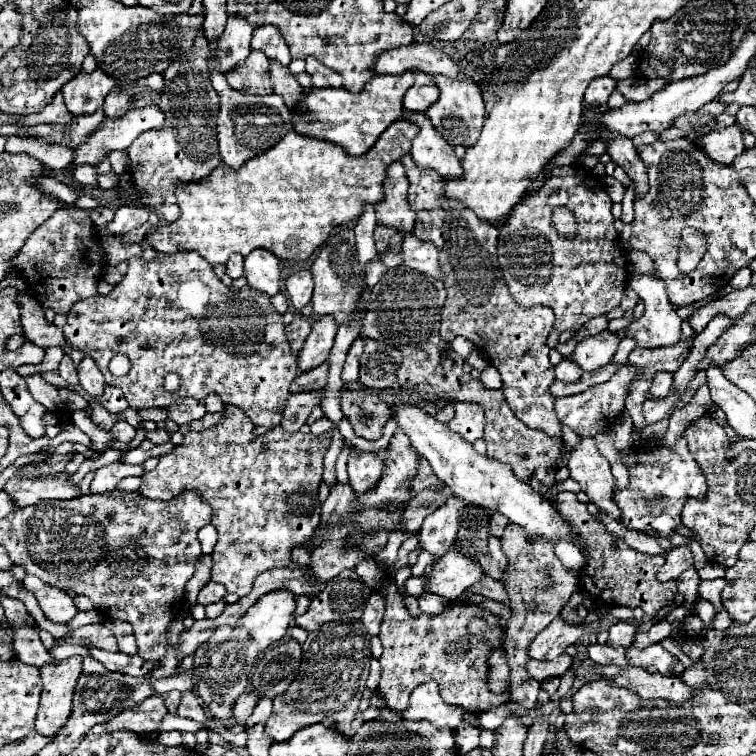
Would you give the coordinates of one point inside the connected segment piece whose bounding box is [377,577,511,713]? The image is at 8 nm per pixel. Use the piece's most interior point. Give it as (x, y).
(416, 648)

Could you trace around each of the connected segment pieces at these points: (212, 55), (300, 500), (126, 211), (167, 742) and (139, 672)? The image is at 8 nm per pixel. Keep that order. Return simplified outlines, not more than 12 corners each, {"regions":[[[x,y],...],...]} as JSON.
{"regions":[[[217,71],[219,153],[229,167],[273,147],[291,129],[275,93],[245,97]],[[239,407],[143,473],[197,491],[211,581],[249,595],[321,513],[329,433],[255,435]],[[133,203],[115,209],[107,229],[113,235],[129,233],[149,217],[145,205]],[[179,731],[162,732],[158,741],[165,746],[182,745]],[[91,647],[91,657],[109,671],[147,677],[159,663],[139,655],[107,653]]]}

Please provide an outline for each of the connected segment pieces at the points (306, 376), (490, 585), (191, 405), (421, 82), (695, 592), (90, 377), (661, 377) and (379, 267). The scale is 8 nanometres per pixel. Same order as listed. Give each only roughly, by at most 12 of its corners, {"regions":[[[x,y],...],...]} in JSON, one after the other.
{"regions":[[[327,363],[299,373],[291,393],[323,389]],[[485,576],[466,590],[510,605],[504,586]],[[179,397],[167,407],[169,419],[187,425],[201,419],[205,405],[193,397]],[[413,71],[415,83],[403,97],[407,111],[423,113],[439,97],[435,81]],[[689,567],[677,589],[685,597],[683,607],[695,613],[699,601],[699,575]],[[84,357],[79,383],[91,395],[103,395],[105,381],[95,361]],[[655,373],[651,397],[667,397],[673,387],[673,375]],[[375,259],[367,265],[367,285],[373,285],[387,269]]]}

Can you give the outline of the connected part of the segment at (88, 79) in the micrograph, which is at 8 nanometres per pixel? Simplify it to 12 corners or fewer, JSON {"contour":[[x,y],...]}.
{"contour":[[77,73],[61,93],[73,115],[103,105],[117,79]]}

